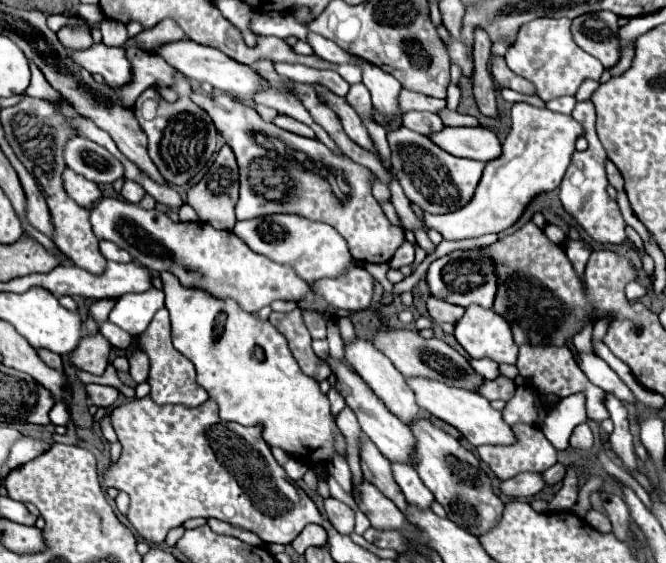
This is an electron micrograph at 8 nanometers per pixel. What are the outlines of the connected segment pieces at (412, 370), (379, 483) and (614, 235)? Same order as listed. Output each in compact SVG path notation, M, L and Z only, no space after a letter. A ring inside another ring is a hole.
M408 329L376 331L374 345L396 365L400 373L404 373L404 377L430 377L450 387L462 387L468 391L476 391L484 383L484 377L470 367L466 357L462 357L458 351L454 351L450 345L446 345L440 339L434 339L434 337L422 339L418 331L408 331Z
M362 437L360 441L360 465L364 479L370 481L380 493L384 493L400 511L406 513L408 503L392 477L390 461L378 451L378 447L372 441L368 441L368 437Z
M591 101L577 102L572 117L584 127L584 135L588 139L588 149L586 151L576 151L572 155L572 161L568 165L568 171L560 183L560 201L564 205L564 209L586 229L586 233L598 241L598 243L624 243L626 233L624 233L624 219L622 213L618 209L618 203L614 199L610 199L606 187L608 187L608 179L606 179L606 151L602 147L602 143L598 141L596 129L594 129L594 107Z

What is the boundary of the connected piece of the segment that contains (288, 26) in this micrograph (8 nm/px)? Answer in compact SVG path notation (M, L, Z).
M256 11L250 21L250 29L258 35L274 35L280 39L294 35L300 41L306 41L306 37L308 37L306 25L300 25L298 21L294 21L294 17L290 13L274 13L274 11L258 13Z

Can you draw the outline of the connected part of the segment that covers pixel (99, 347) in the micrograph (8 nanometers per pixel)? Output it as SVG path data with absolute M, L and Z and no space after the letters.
M100 333L86 335L80 341L78 349L70 355L70 361L82 371L88 371L92 375L102 375L108 365L108 351L110 343Z

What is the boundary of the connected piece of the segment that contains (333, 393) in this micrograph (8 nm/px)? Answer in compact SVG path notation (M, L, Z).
M330 387L330 391L328 391L328 399L330 399L330 409L332 409L332 413L334 413L334 417L344 409L344 405L346 405L346 401L344 401L344 397L334 389L334 387Z

